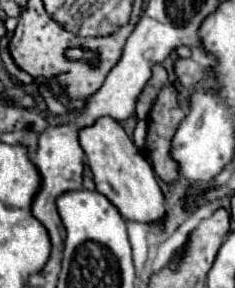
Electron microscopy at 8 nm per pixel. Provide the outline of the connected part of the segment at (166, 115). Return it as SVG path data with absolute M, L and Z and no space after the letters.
M166 85L159 92L156 101L147 117L147 137L145 150L150 155L156 175L170 183L178 177L176 161L170 157L170 139L184 117L184 111L178 107L174 87Z

